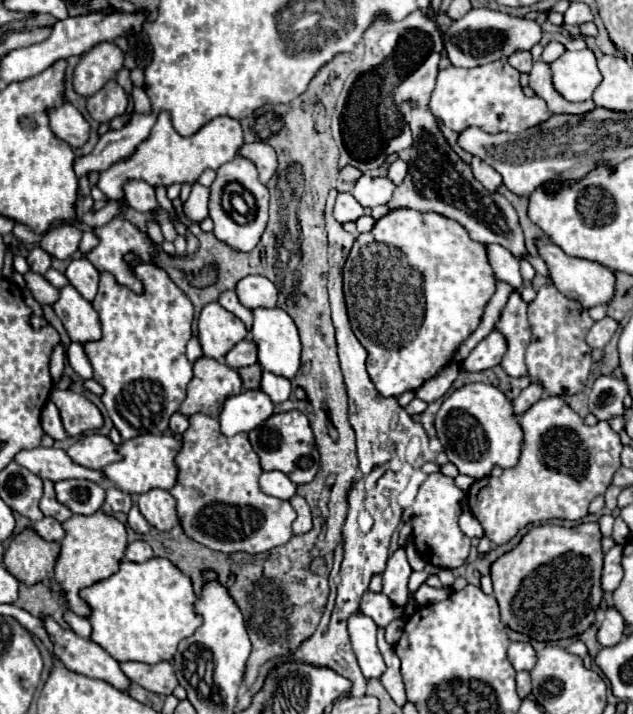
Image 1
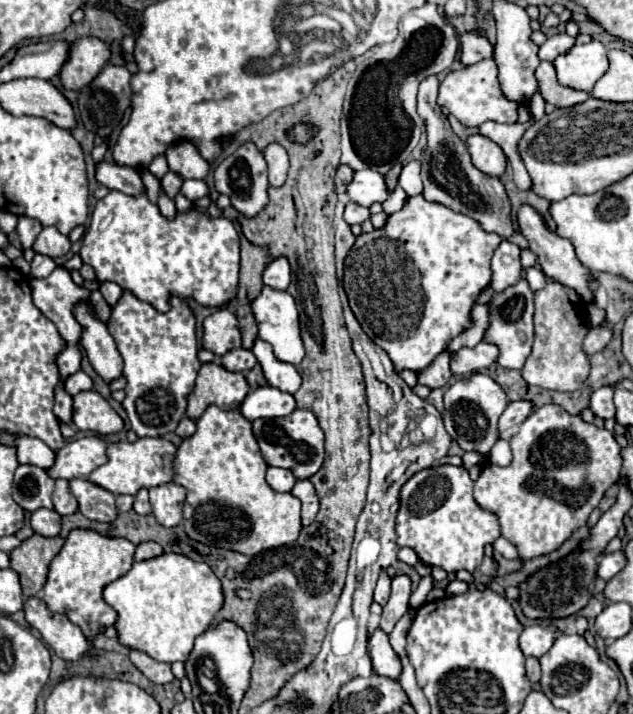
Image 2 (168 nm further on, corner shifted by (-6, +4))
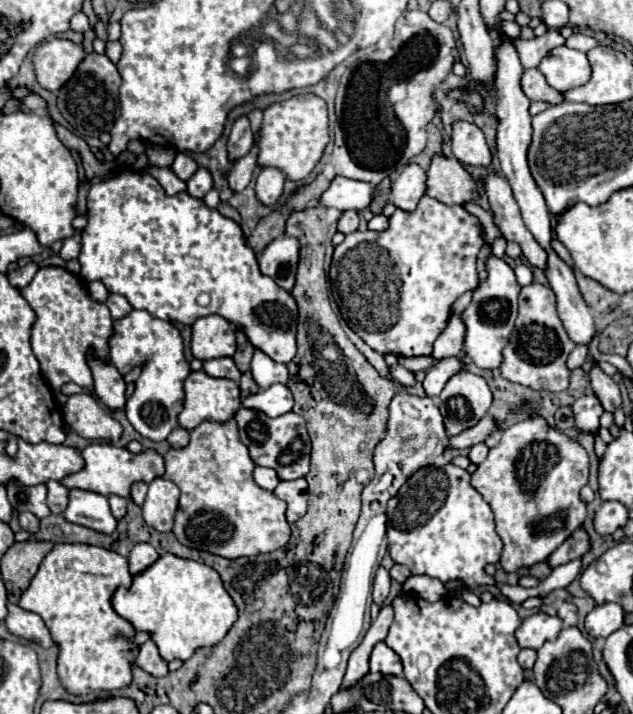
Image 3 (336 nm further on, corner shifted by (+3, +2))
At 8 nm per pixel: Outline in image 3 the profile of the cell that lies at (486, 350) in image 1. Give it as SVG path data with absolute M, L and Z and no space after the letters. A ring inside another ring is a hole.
M450 356L450 358L442 358L440 362L436 362L424 378L424 390L428 396L438 396L442 392L442 388L446 386L446 382L458 374L462 370L464 362L460 356Z

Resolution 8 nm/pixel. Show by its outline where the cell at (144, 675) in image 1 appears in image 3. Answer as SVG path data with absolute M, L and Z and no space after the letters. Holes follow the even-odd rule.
M150 640L140 646L134 664L154 678L162 678L162 676L168 674L166 662L162 662L162 658L158 658L158 650L156 650L154 642L150 642Z

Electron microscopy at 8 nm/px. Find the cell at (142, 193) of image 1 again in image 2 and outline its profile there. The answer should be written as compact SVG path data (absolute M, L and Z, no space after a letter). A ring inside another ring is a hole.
M99 162L95 166L95 178L101 186L107 186L111 190L121 190L125 194L131 194L131 196L137 196L145 190L139 174L129 168L129 166L121 166L121 164L115 164L115 162Z

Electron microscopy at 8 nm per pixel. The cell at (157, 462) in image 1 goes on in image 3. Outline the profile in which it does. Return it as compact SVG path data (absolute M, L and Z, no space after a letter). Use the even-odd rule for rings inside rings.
M90 444L82 450L82 458L86 460L86 466L80 472L70 474L62 480L62 484L66 488L90 490L90 492L96 492L96 494L102 494L102 496L118 494L118 496L128 498L130 486L134 482L150 484L152 480L164 476L164 458L152 448L142 450L140 454L132 454L130 450L118 448L118 446L112 446L112 444Z

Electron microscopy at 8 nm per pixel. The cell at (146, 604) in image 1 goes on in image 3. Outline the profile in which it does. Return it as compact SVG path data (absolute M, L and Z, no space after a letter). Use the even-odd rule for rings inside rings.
M174 554L160 556L152 566L136 574L130 588L120 586L112 596L112 608L136 630L148 632L166 662L184 662L196 648L220 642L238 612L214 568Z

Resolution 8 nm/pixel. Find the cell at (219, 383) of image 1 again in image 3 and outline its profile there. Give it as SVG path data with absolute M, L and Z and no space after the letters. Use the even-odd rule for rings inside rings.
M204 370L190 372L184 382L184 410L178 416L178 424L192 430L204 420L226 422L242 404L238 384L226 378L212 378Z

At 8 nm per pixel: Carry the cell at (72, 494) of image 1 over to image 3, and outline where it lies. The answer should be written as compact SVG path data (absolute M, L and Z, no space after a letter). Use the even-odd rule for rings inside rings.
M70 490L70 504L64 510L64 518L104 534L112 534L116 530L116 518L110 512L108 498L96 492Z

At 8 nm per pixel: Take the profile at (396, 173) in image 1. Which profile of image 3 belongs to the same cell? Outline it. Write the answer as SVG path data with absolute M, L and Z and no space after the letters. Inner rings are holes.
M408 164L392 182L392 202L402 210L414 210L424 196L426 172L418 164Z

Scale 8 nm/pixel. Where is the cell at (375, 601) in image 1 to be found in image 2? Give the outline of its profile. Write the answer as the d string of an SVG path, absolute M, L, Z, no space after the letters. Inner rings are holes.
M381 572L379 580L377 580L377 588L375 588L373 598L375 598L375 602L379 602L381 606L385 606L387 600L389 600L389 596L391 596L391 576L387 576L387 572Z

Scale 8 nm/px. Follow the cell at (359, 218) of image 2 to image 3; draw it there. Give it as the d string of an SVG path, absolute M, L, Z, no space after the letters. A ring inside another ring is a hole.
M346 210L338 222L338 230L344 234L356 232L358 230L358 212L356 210Z

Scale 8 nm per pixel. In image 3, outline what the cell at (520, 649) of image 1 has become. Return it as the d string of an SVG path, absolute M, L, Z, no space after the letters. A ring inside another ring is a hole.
M534 614L526 618L520 628L516 630L516 640L520 648L538 650L546 640L554 640L562 630L562 620L558 616L548 614Z

